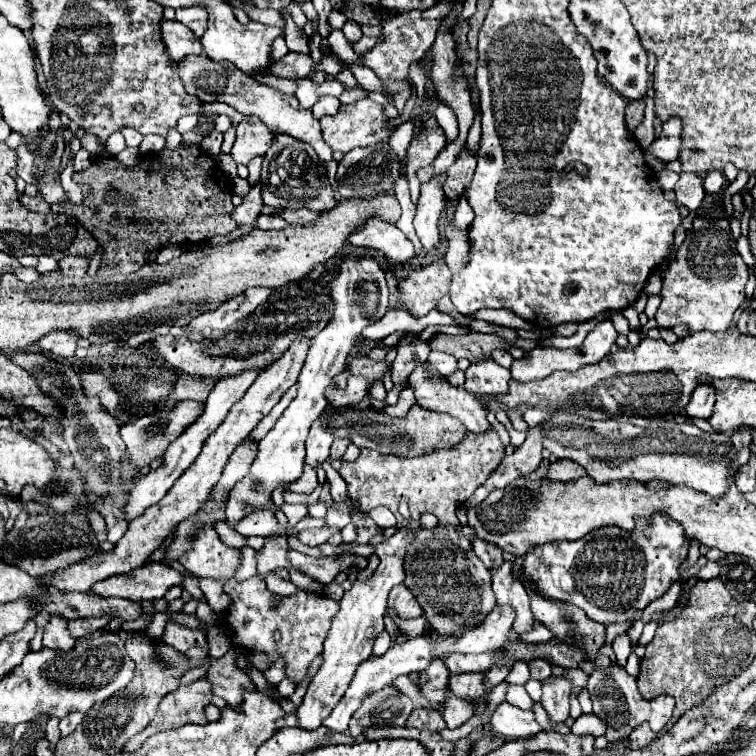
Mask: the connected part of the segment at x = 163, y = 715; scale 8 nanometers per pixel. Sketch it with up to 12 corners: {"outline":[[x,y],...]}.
{"outline":[[198,679],[168,693],[152,723],[122,749],[154,733],[204,725],[210,683]]}

